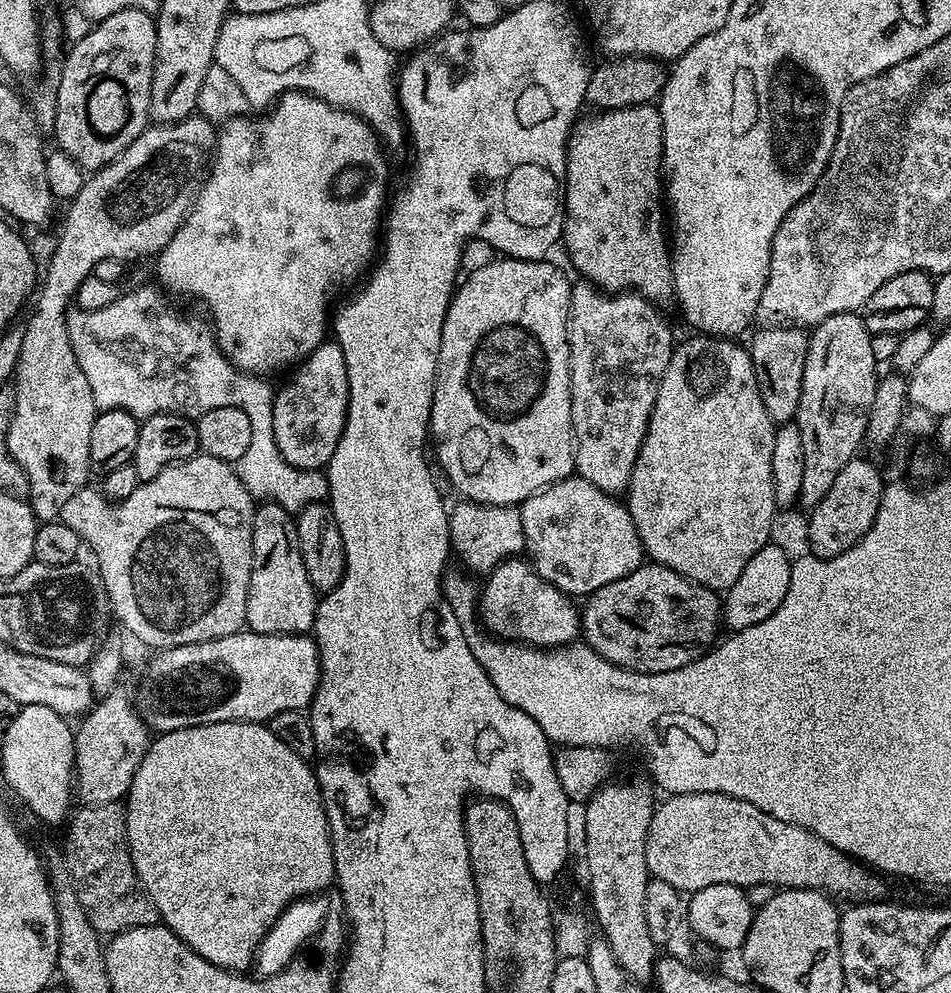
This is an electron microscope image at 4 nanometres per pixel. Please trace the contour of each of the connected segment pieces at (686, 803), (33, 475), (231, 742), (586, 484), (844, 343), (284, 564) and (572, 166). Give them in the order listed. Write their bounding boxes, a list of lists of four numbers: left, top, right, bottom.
[[646,792,888,905],[7,114,217,522],[124,720,336,972],[519,474,646,598],[794,311,878,510],[244,502,318,636],[562,103,674,301]]

